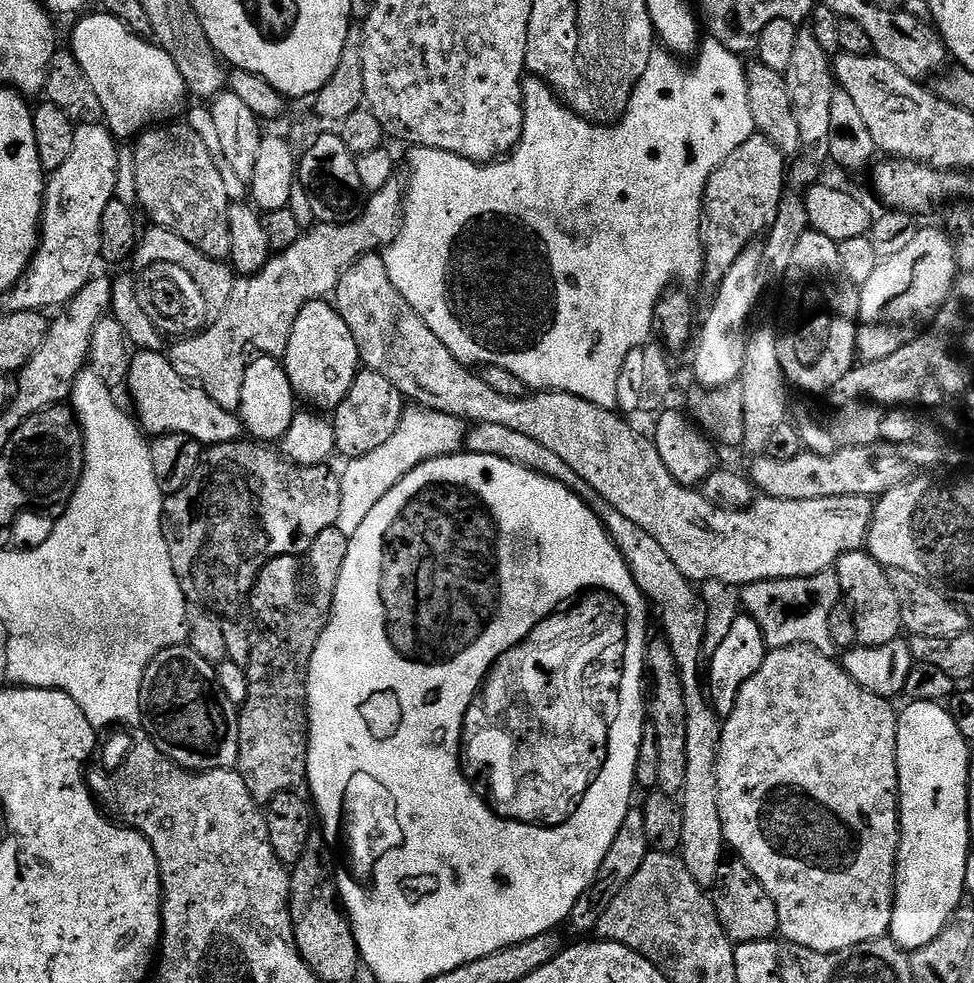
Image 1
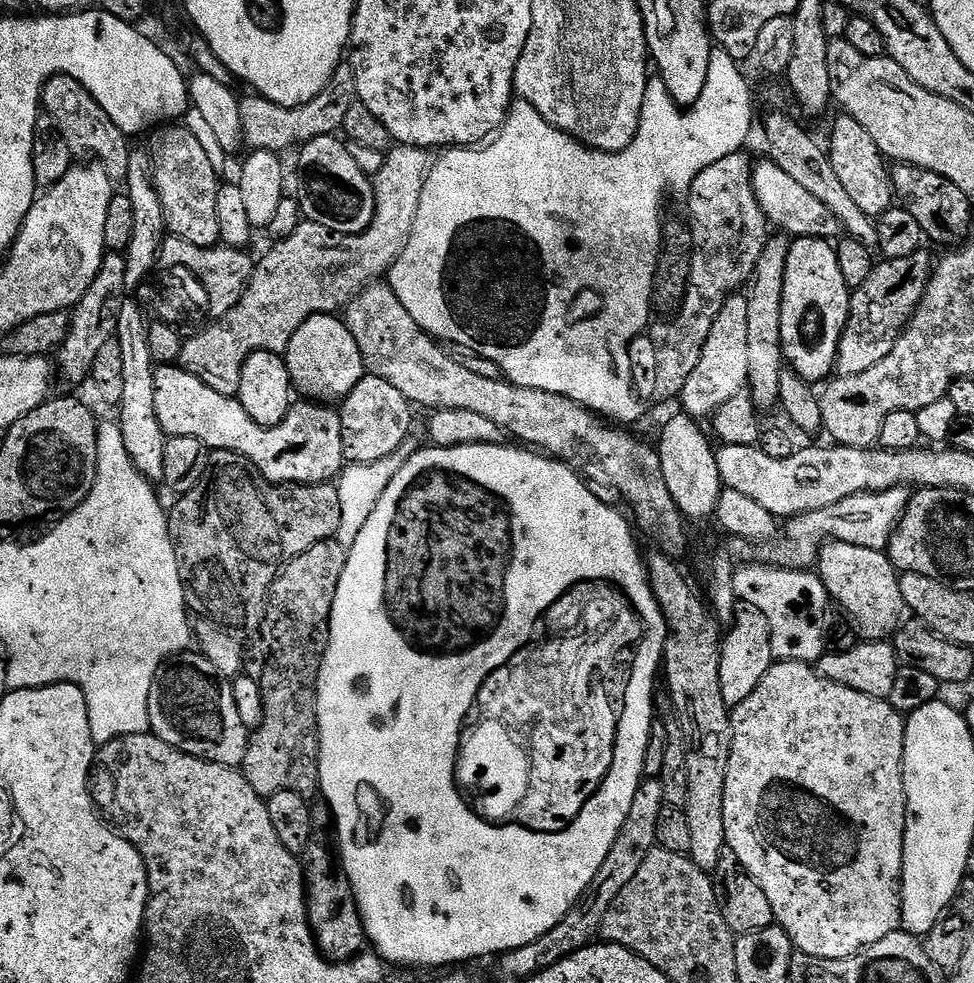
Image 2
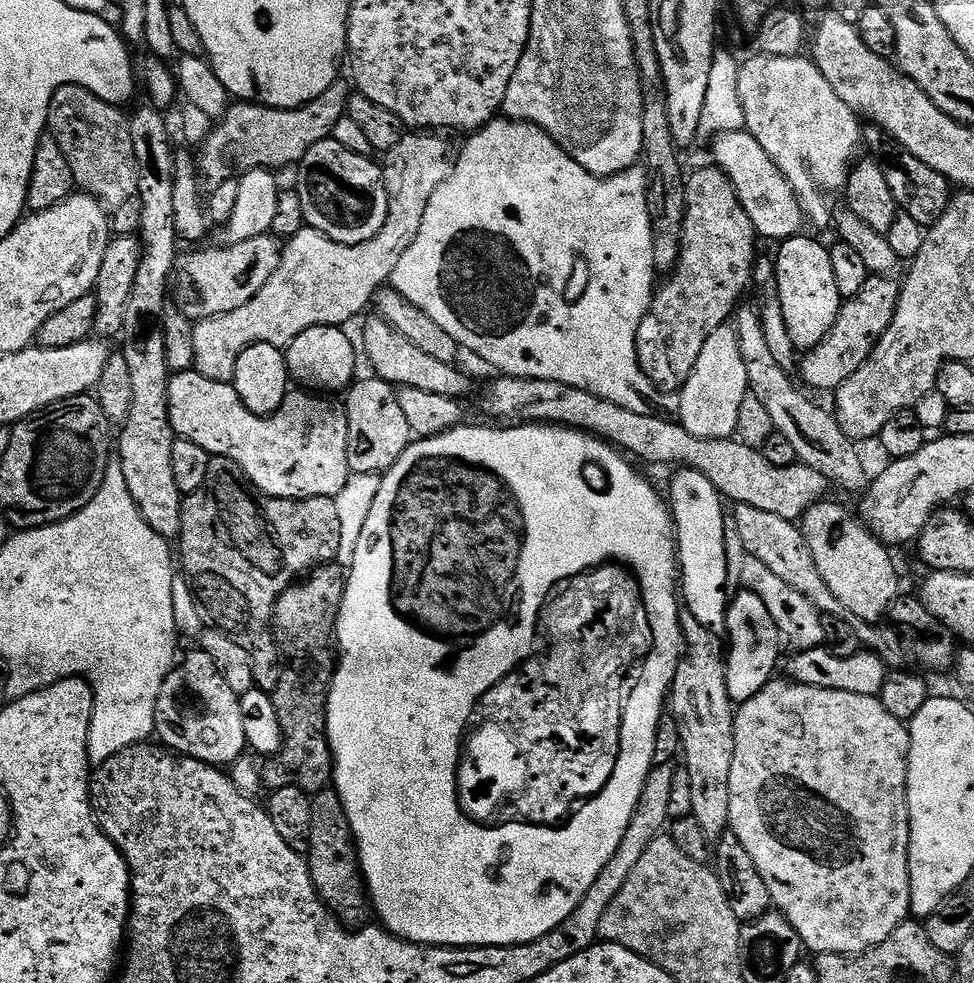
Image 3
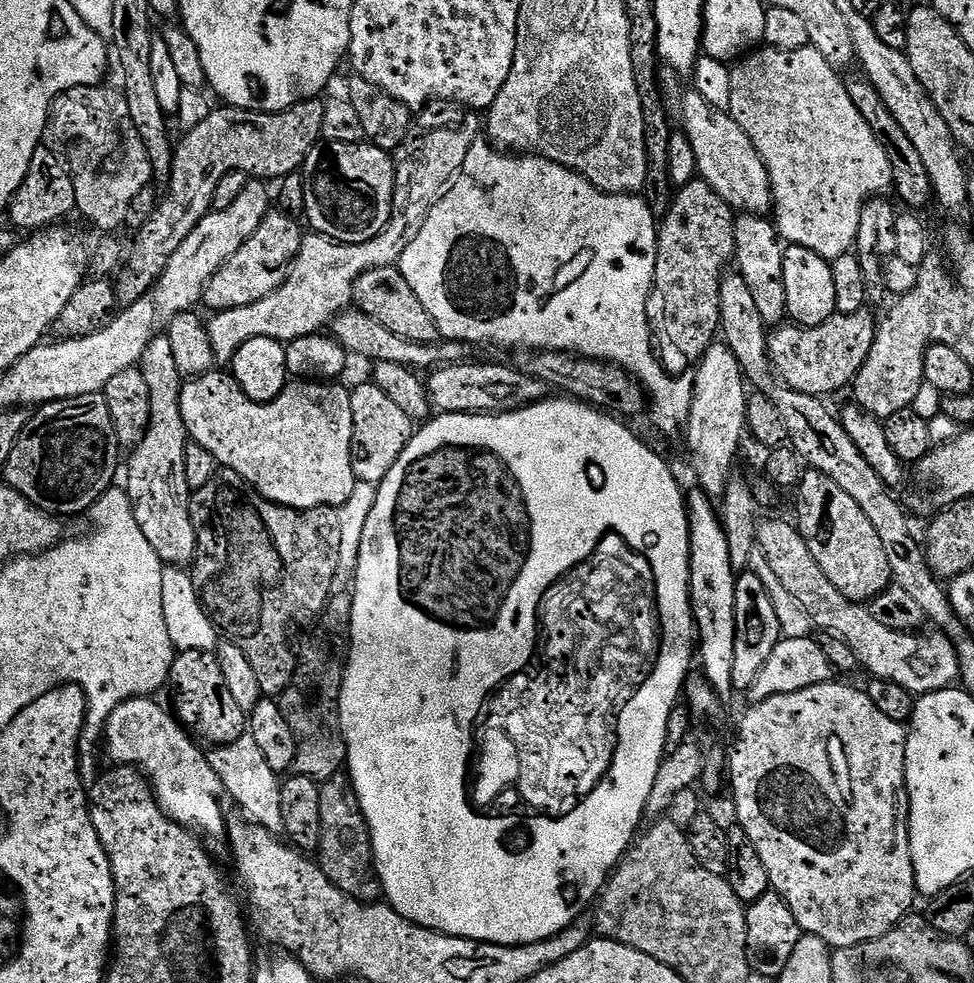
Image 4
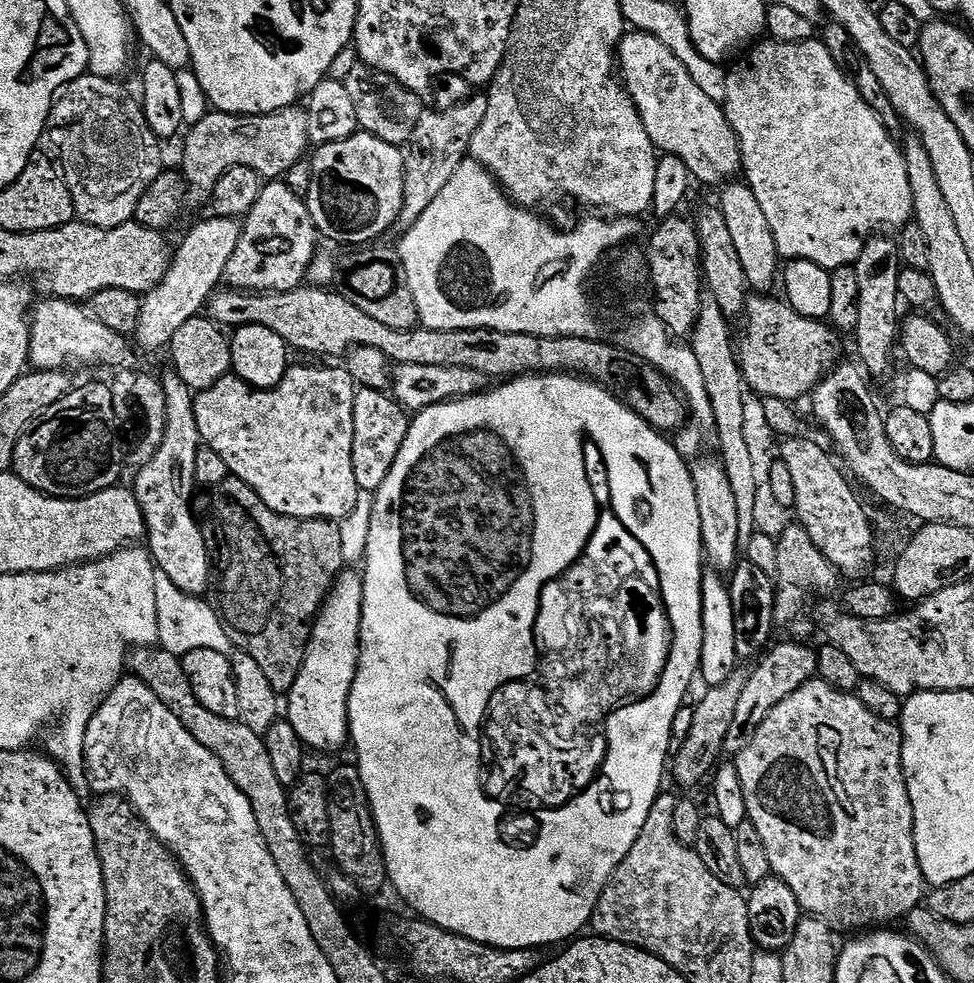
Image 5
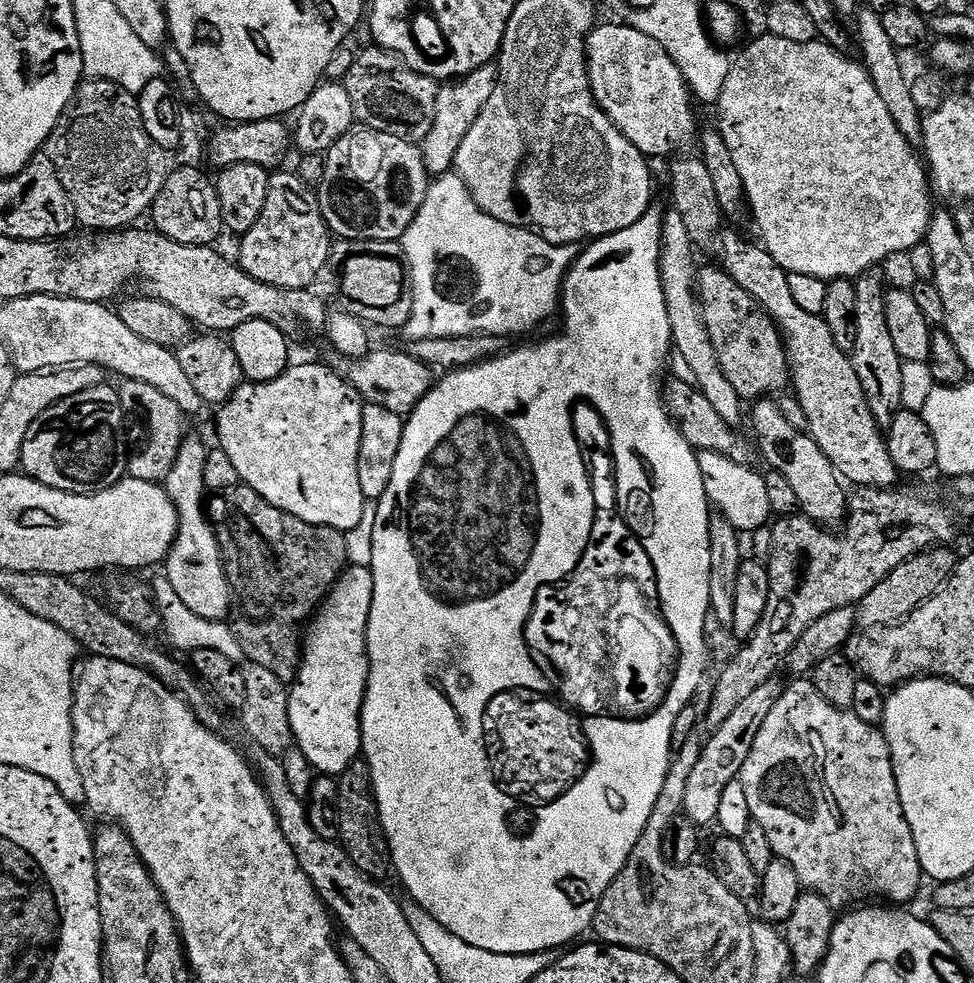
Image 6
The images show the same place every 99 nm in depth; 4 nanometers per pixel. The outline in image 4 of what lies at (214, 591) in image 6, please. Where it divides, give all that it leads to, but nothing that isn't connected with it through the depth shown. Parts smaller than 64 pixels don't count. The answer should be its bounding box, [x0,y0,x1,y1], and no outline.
[126,334,196,566]

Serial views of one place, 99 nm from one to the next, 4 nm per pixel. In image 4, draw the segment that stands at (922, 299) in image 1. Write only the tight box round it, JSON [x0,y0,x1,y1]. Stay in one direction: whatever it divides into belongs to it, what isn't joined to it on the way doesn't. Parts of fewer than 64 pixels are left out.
[768,310,878,398]

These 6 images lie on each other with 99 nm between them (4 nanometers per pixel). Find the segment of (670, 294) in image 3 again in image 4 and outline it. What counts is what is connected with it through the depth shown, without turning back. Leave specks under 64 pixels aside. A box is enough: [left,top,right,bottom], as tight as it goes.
[654,178,736,376]

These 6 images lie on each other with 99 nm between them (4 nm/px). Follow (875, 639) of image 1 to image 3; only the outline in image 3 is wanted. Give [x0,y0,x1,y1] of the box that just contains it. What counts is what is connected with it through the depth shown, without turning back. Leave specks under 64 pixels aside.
[802,498,901,625]

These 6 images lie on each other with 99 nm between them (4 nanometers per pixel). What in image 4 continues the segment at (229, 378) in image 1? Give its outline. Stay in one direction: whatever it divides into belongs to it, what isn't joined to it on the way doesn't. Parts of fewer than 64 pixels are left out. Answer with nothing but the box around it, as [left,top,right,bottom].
[207,114,482,366]

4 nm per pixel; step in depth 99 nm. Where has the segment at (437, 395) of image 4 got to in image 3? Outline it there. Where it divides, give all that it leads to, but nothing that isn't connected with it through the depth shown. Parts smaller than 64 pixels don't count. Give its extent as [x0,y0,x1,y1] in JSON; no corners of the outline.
[480,374,830,522]

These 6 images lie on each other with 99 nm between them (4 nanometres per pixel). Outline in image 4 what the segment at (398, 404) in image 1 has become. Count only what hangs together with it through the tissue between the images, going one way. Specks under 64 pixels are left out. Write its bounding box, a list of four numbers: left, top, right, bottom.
[351,382,414,486]

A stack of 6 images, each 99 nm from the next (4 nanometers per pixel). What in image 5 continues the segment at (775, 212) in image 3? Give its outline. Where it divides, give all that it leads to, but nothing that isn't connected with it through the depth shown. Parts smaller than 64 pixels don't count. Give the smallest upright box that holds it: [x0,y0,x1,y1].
[618,31,741,186]

